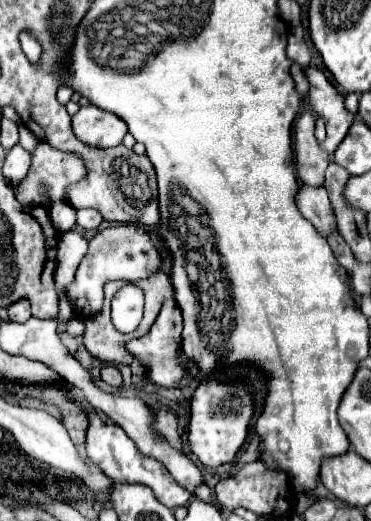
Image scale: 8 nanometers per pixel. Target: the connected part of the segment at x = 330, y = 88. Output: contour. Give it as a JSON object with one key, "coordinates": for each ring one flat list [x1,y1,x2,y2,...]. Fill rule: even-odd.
{"coordinates":[[309,66,307,78,311,84,309,102,313,110,327,122,327,138,323,142,323,148,333,154,341,140,347,136,355,114,345,108,345,96,327,80,327,76,319,68]]}

